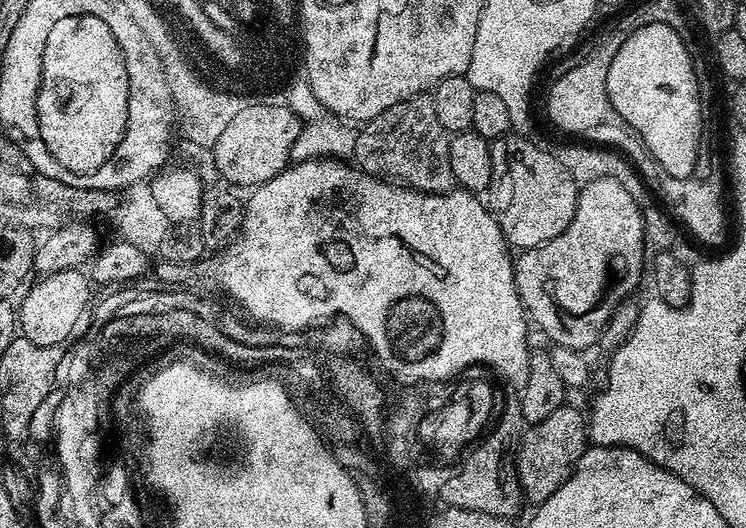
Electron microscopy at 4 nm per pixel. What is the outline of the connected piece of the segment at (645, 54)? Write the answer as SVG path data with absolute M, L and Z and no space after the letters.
M665 24L642 26L642 30L634 30L626 42L614 54L614 62L610 62L610 74L606 74L606 94L618 110L620 117L632 127L646 142L650 154L658 158L658 162L674 178L689 178L694 170L694 160L698 153L700 140L699 83L696 80L694 56L688 53L689 45L685 40Z

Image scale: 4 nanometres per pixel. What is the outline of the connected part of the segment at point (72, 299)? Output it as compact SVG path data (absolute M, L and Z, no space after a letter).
M71 270L41 275L36 280L37 284L23 293L24 301L19 301L18 304L18 328L26 339L38 346L65 343L64 339L79 326L84 311L88 312L90 308L90 305L88 306L90 280L82 273L80 270Z

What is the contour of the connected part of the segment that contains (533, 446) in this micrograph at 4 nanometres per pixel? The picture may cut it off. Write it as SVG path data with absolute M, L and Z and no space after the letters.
M576 406L560 407L525 431L518 445L516 473L520 479L520 489L524 491L524 499L529 505L542 505L546 498L550 498L550 494L559 490L571 478L582 454L589 448L589 421L585 413L583 416L578 409Z

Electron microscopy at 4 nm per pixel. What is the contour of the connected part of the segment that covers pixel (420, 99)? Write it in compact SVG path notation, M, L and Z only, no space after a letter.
M420 93L390 106L378 117L365 121L361 128L352 158L365 175L436 195L445 195L455 187L450 167L451 137L435 113L431 93Z

